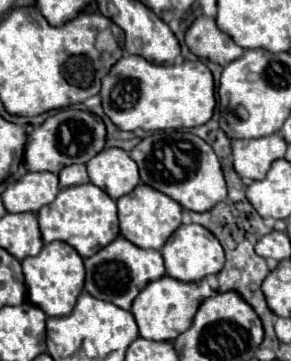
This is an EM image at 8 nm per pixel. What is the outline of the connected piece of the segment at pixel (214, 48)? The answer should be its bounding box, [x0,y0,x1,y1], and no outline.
[185,16,243,66]

